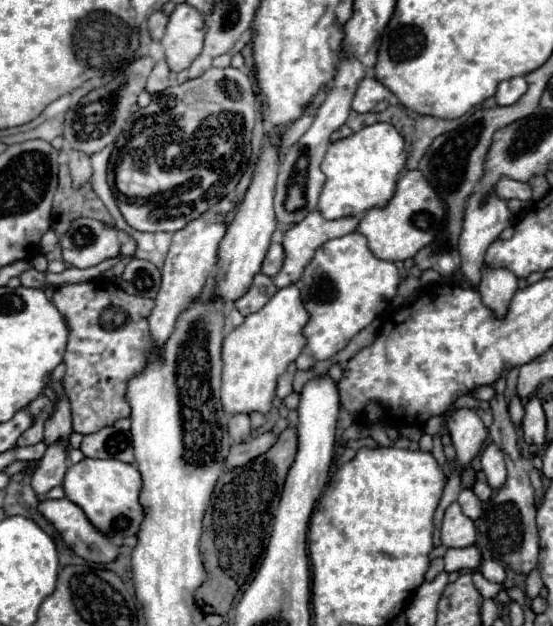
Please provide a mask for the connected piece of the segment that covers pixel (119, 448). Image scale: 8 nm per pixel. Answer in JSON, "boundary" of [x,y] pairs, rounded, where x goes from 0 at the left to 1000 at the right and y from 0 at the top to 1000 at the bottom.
{"boundary":[[[188,682],[177,692],[156,695],[148,704],[148,724],[166,733],[206,730],[224,740],[242,740],[242,717],[231,688],[210,682]]]}

